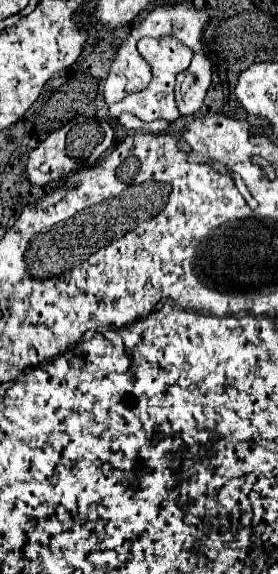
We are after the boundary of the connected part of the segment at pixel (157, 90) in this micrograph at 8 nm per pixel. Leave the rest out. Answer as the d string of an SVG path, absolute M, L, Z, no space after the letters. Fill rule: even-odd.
M143 37L139 43L137 43L137 51L143 55L145 61L151 63L151 69L153 69L153 81L149 83L147 89L143 91L137 91L137 93L129 93L123 101L115 103L115 105L109 105L109 113L113 117L119 117L121 113L131 113L131 115L137 115L141 121L145 123L151 123L155 119L167 119L167 121L175 121L179 119L179 109L175 105L175 91L173 91L173 85L175 85L175 75L179 71L185 71L187 65L191 63L193 59L193 51L185 45L181 45L175 37L163 37L163 39L149 39L149 37Z

